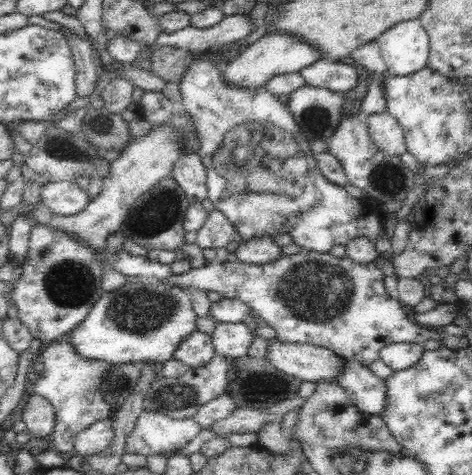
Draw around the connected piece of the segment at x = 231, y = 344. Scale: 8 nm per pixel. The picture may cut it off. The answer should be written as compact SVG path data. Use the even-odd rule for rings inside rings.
M216 322L211 341L215 355L224 356L226 359L251 355L252 333L243 322Z

